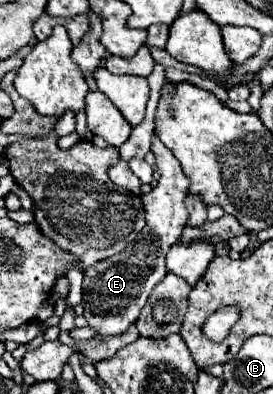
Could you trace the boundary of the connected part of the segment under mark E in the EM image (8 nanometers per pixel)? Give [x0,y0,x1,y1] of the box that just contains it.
[82,137,188,339]

